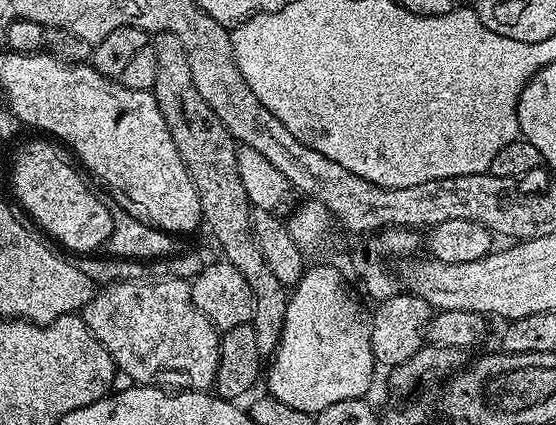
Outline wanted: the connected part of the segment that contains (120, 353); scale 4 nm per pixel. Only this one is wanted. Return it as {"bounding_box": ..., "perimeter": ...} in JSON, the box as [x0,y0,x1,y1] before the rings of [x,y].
{"bounding_box":[81,276,220,391],"perimeter":[[[166,276],[162,279],[140,279],[137,281],[116,281],[113,285],[102,286],[92,297],[88,305],[83,306],[81,310],[83,322],[89,327],[89,331],[97,338],[97,340],[106,347],[109,355],[115,360],[115,368],[120,374],[123,373],[128,377],[128,382],[137,385],[153,385],[162,387],[168,391],[207,391],[215,384],[215,376],[217,375],[217,363],[219,362],[219,338],[220,330],[212,325],[206,315],[200,311],[193,303],[191,298],[190,284],[176,277]]]}

